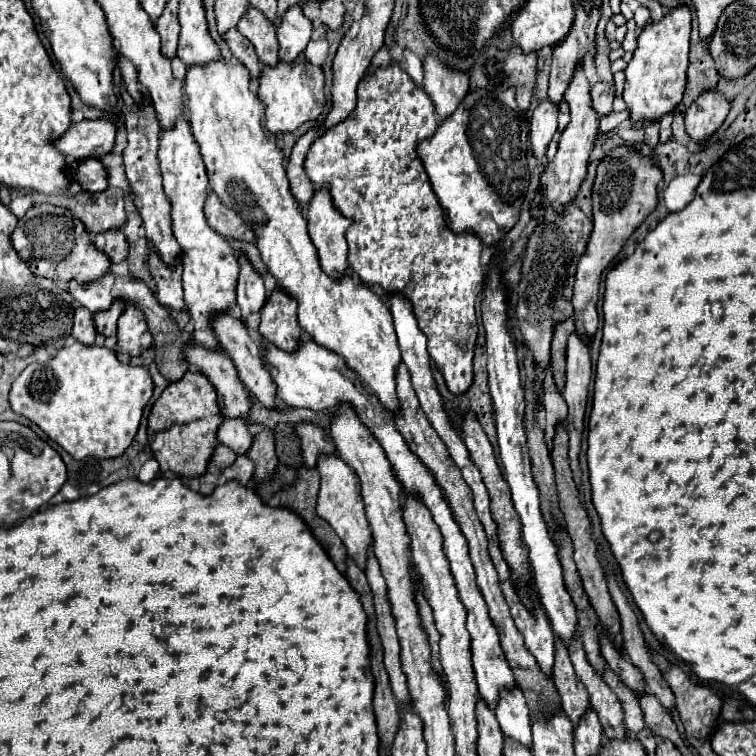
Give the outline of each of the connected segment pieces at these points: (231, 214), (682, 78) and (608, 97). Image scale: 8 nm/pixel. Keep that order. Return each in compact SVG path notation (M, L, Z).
M208 194L206 206L204 206L204 214L208 218L210 228L216 230L218 234L222 234L226 238L234 238L234 240L246 240L246 242L254 242L256 240L254 230L246 222L242 222L242 218L234 210L228 210L216 198L216 194Z
M676 8L660 22L648 22L638 36L638 48L626 68L624 102L632 122L656 122L676 110L686 86L686 68L690 52L690 10Z
M598 82L592 92L592 108L596 110L598 116L606 116L612 112L612 100L614 100L614 86L608 82Z

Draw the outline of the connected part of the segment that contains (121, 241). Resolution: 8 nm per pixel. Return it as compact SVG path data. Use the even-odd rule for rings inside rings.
M110 230L110 232L98 234L94 238L94 246L100 252L104 252L112 264L118 264L128 256L128 242L120 230Z

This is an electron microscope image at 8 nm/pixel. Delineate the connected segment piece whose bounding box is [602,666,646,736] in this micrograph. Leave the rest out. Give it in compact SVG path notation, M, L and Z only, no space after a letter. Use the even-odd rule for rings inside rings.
M606 666L604 668L604 674L602 674L604 682L614 690L614 694L618 696L620 704L622 704L622 710L624 710L624 724L626 724L626 730L636 736L646 724L644 724L644 718L642 718L642 710L640 710L640 704L638 704L638 698L636 694L624 686L624 682L620 678L616 678L616 674Z

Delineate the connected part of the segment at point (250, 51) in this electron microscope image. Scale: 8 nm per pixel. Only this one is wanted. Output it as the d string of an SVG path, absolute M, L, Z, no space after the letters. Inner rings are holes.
M232 30L232 34L226 34L224 38L226 38L232 54L250 70L252 80L258 80L260 72L262 72L262 64L260 64L258 56L256 56L254 46L248 42L248 38L244 38L242 34L238 34L238 30Z

